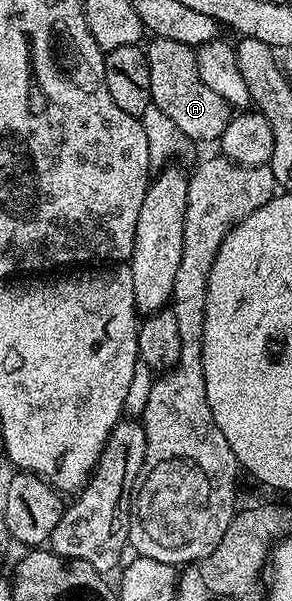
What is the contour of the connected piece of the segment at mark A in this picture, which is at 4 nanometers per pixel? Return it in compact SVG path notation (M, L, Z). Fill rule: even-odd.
M155 37L151 42L153 44L147 45L146 51L148 53L148 65L150 66L152 103L156 104L171 121L176 123L182 134L187 136L192 142L197 142L197 140L219 141L220 135L226 130L226 126L232 120L234 109L232 105L226 102L226 98L221 98L218 94L214 94L214 90L210 90L210 86L206 86L206 82L202 82L202 78L198 74L198 66L196 65L196 48L162 37Z

